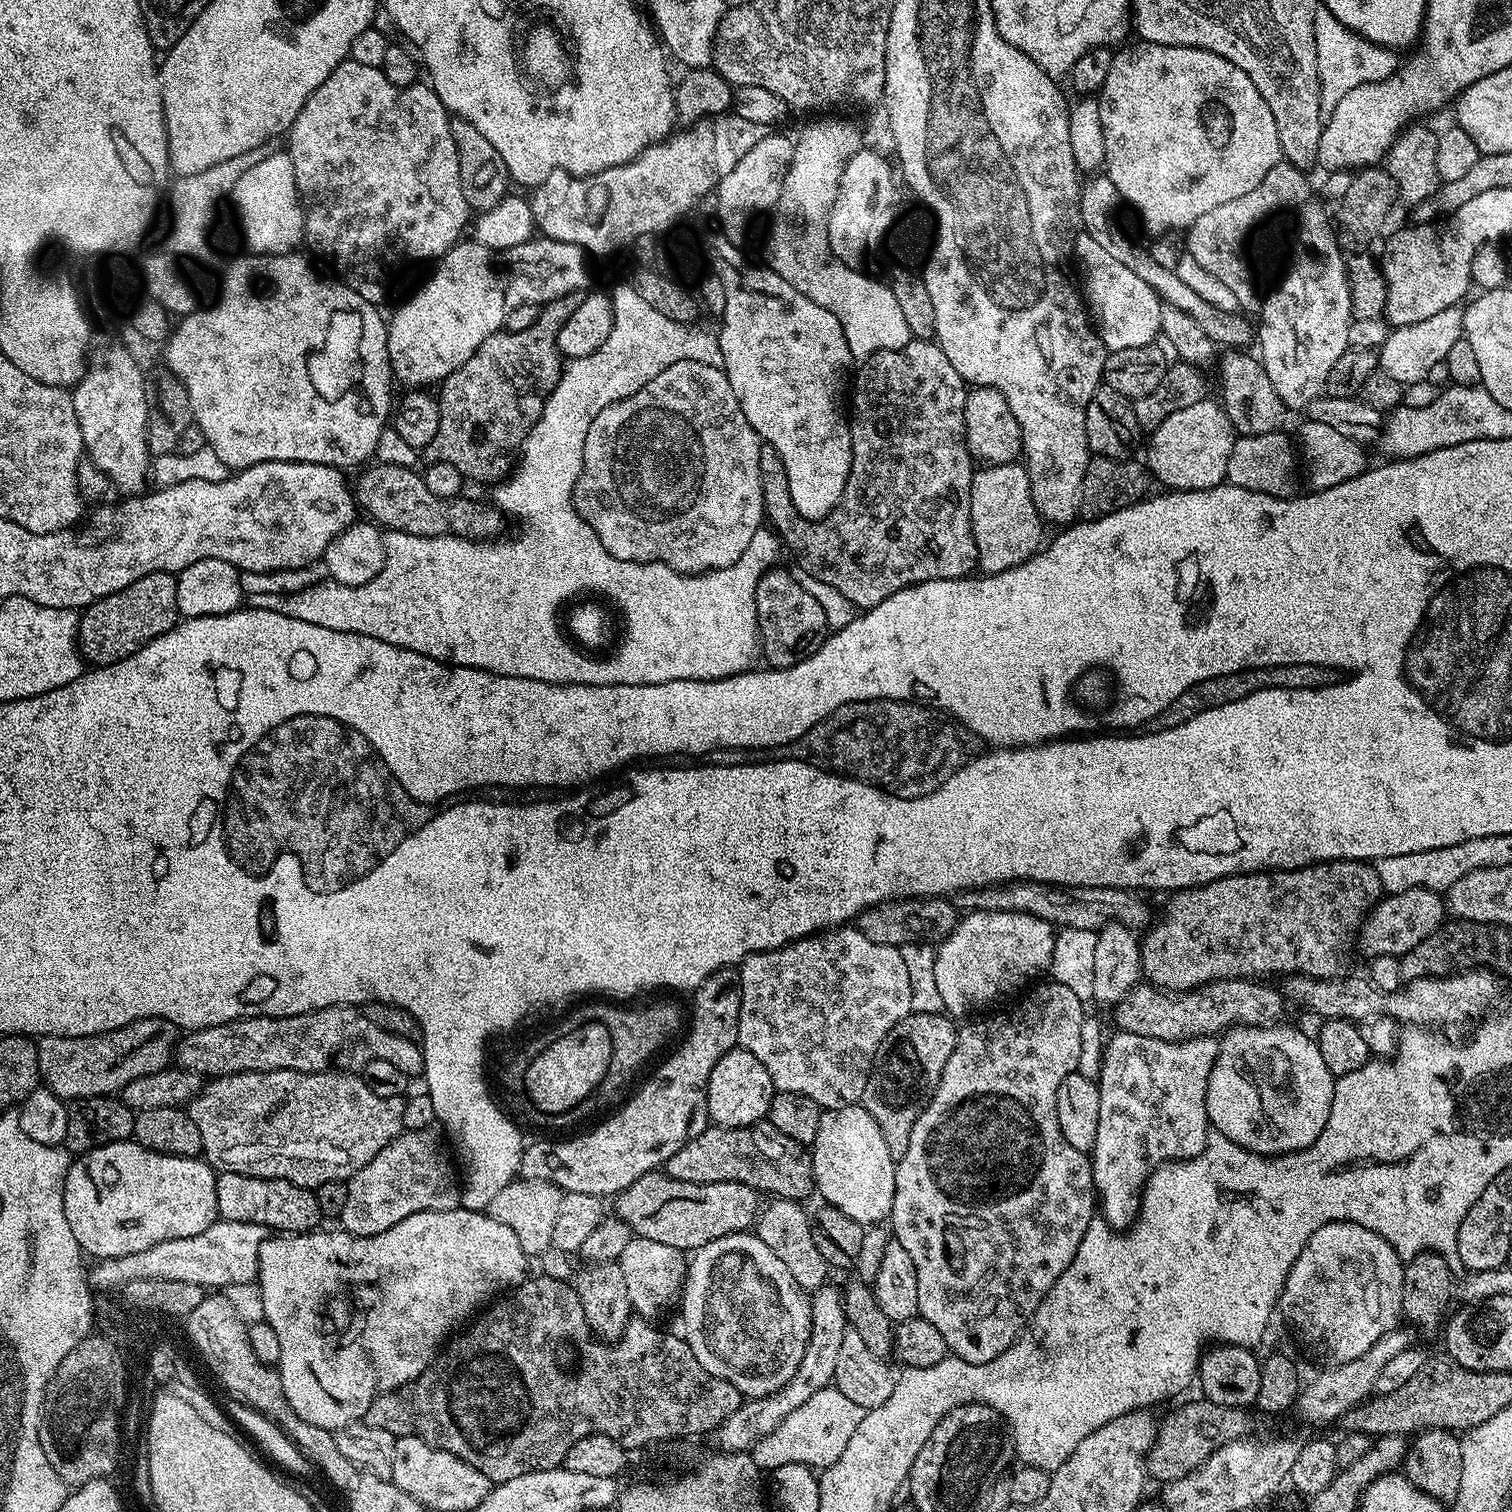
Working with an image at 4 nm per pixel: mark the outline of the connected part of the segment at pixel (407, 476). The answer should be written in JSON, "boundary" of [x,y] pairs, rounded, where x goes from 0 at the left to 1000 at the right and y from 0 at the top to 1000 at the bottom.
{"boundary":[[[249,307],[241,309],[241,312],[234,317],[234,327],[239,339],[241,339],[244,345],[248,345],[252,350],[258,352],[268,352],[272,354],[305,354],[307,357],[324,357],[331,354],[333,349],[334,339],[325,333],[317,333],[315,331],[308,329],[290,329],[290,327],[284,327],[282,324],[282,319],[277,312],[272,312],[265,307]]]}

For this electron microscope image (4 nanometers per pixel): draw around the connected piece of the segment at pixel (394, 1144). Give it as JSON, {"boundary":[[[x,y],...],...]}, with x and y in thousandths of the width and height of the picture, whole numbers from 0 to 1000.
{"boundary":[[[286,747],[265,749],[263,753],[257,756],[252,762],[247,763],[247,766],[245,766],[245,769],[242,769],[242,771],[239,771],[239,774],[233,776],[232,780],[229,781],[229,798],[226,798],[226,803],[224,806],[224,812],[227,814],[233,817],[247,817],[258,813],[258,811],[263,811],[263,808],[266,808],[266,806],[271,806],[271,803],[294,802],[305,798],[306,783],[303,780],[303,772],[299,771],[298,766],[294,763],[287,749]]]}

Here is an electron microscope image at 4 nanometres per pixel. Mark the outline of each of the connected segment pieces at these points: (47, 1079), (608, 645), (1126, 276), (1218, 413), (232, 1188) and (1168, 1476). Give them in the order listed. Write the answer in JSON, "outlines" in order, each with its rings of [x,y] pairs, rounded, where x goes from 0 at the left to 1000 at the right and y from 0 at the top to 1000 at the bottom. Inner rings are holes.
{"outlines":[[[[97,672],[78,681],[65,683],[63,685],[27,685],[24,691],[26,713],[36,725],[43,729],[78,724],[84,717],[89,716],[89,713],[97,713],[97,710],[104,710],[104,708],[112,706],[115,701],[117,687],[117,681],[106,672]]],[[[384,389],[381,393],[376,393],[366,405],[366,413],[368,418],[370,419],[373,427],[376,427],[380,433],[386,435],[388,438],[409,438],[410,437],[410,429],[414,423],[415,418],[415,407],[411,399],[399,390],[392,389]]],[[[715,153],[710,159],[710,167],[714,175],[720,177],[717,180],[716,198],[724,216],[725,221],[733,233],[750,231],[750,229],[758,229],[767,222],[767,205],[769,199],[765,193],[755,187],[749,179],[736,171],[730,159],[726,160],[720,153]]],[[[797,263],[788,269],[784,269],[784,271],[778,271],[771,276],[771,279],[761,285],[761,294],[757,304],[760,313],[763,316],[765,315],[770,320],[769,322],[776,325],[802,323],[812,317],[817,285],[813,279],[813,275],[810,272],[809,268],[802,265]]],[[[157,775],[144,777],[143,801],[146,807],[173,810],[185,816],[203,816],[213,807],[207,786],[194,784],[188,780],[175,780],[173,778],[161,778]]],[[[792,925],[781,931],[778,931],[767,942],[765,955],[759,960],[758,974],[767,980],[778,979],[787,975],[800,962],[817,952],[821,952],[829,949],[828,939],[822,931],[814,931],[804,929],[802,926]]]]}

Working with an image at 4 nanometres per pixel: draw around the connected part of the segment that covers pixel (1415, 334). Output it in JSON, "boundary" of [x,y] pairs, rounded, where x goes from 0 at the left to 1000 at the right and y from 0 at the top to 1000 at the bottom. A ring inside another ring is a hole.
{"boundary":[[[966,203],[957,204],[953,207],[943,210],[941,213],[919,219],[911,231],[911,241],[913,245],[922,250],[927,255],[944,251],[950,242],[954,240],[962,226],[968,223],[968,208]]]}

